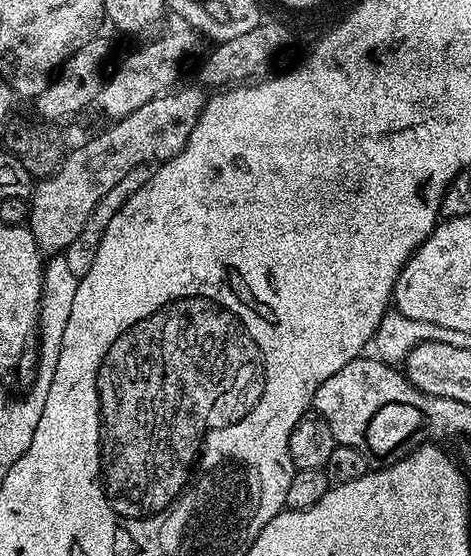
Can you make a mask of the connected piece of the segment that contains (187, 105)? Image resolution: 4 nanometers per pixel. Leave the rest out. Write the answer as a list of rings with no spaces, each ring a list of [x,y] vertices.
[[[198,85],[184,90],[172,89],[166,94],[141,104],[137,112],[110,123],[108,130],[88,140],[84,146],[66,155],[52,174],[32,189],[29,199],[29,228],[39,249],[55,256],[65,252],[85,228],[93,208],[133,168],[168,162],[189,140],[193,128],[203,111],[205,94]]]

